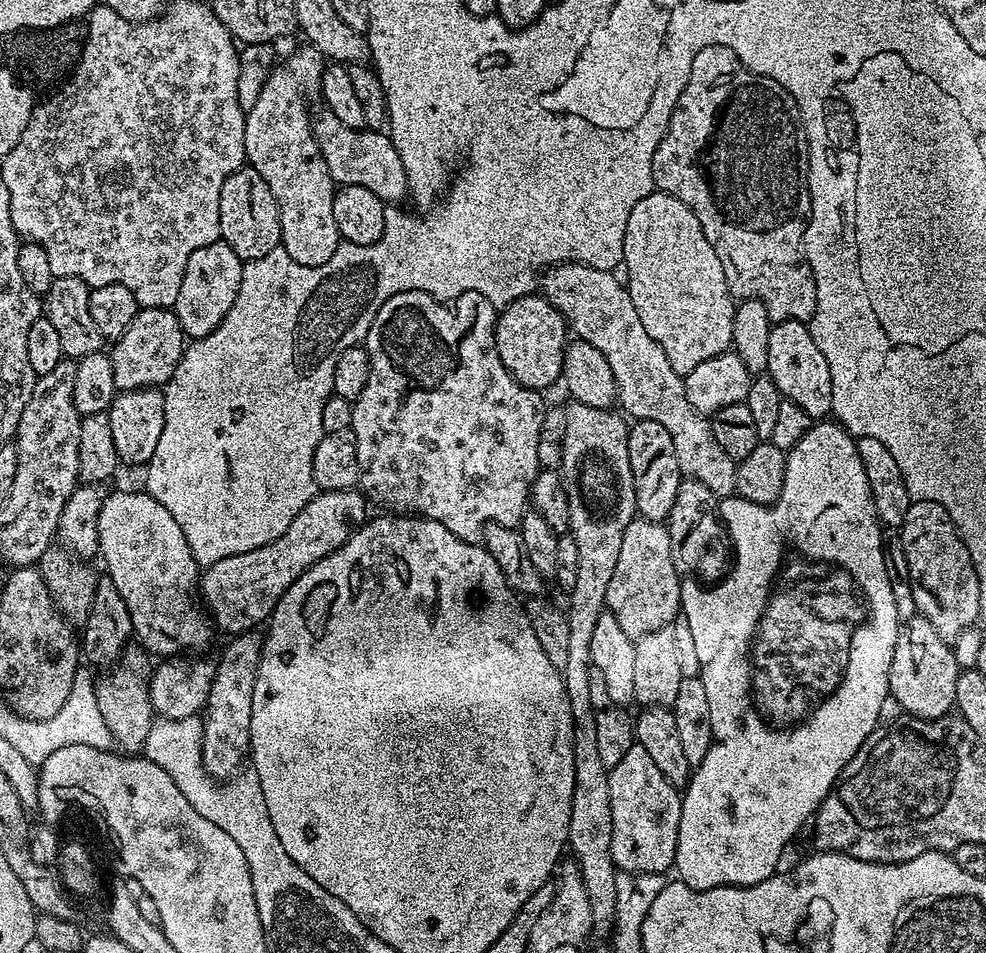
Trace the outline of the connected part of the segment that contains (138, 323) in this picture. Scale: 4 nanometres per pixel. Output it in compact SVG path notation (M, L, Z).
M140 308L134 322L111 345L114 386L121 392L139 388L160 388L174 374L186 347L186 337L175 311L170 308Z

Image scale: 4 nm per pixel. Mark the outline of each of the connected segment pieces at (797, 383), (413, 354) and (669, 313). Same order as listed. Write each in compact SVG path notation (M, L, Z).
M777 320L770 330L770 358L768 359L767 376L778 386L781 397L802 406L806 414L814 422L823 421L832 416L832 387L830 386L830 366L826 366L826 358L822 350L814 346L812 329L802 320Z
M403 292L386 298L382 306L375 309L374 330L366 337L368 356L372 359L370 378L366 382L366 390L362 390L362 394L352 405L350 435L356 443L358 454L359 491L363 492L371 503L373 500L380 510L387 510L392 514L423 516L425 520L437 520L442 522L442 526L446 526L446 530L450 530L450 534L473 542L481 539L484 529L489 524L501 524L507 528L516 528L519 525L530 498L532 479L542 468L537 450L542 419L541 393L534 388L523 388L508 373L506 366L502 366L496 349L497 315L497 305L482 298L482 294L477 292L467 292L451 302L436 300L425 292Z
M654 190L630 210L622 268L628 271L626 287L630 302L634 302L634 310L638 310L638 318L642 318L642 326L646 326L646 334L658 342L679 376L690 374L690 370L706 362L706 358L714 358L731 349L732 319L736 313L734 297L728 288L722 262L718 254L714 254L714 246L710 246L706 234L702 234L702 226L686 202L678 202L678 198Z

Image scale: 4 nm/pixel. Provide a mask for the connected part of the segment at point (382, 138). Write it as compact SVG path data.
M324 110L321 113L312 124L312 134L316 137L328 173L337 185L366 186L370 194L385 202L400 202L403 196L405 199L409 195L402 158L398 158L398 150L394 150L391 136L380 130L342 126L342 122L338 122L338 118L334 118L331 112Z

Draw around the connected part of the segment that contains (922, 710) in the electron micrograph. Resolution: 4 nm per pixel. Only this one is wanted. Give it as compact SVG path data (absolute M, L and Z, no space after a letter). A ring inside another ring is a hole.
M922 615L903 621L898 642L894 646L894 662L890 662L888 690L901 704L903 711L920 720L933 720L949 715L955 705L955 683L961 666L952 653L952 644L944 640L931 622Z

